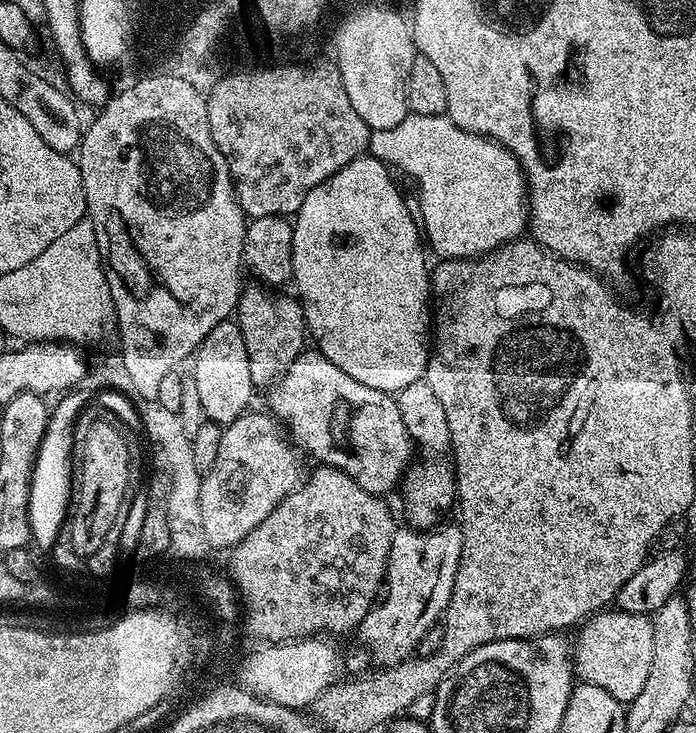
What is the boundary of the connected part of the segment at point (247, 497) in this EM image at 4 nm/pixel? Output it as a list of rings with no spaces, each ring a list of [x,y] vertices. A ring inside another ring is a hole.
[[[249,410],[234,422],[223,425],[218,458],[201,475],[199,487],[204,492],[236,492],[236,528],[240,528],[236,532],[236,544],[302,483],[297,449],[276,417],[264,412]]]

